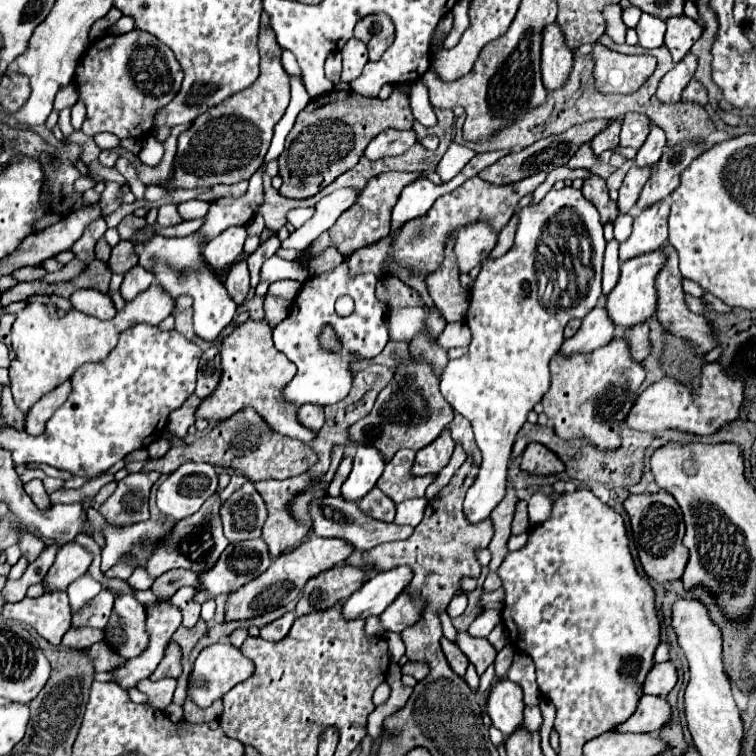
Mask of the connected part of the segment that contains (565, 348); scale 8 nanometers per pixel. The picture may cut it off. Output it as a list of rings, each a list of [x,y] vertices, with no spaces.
[[[596,305],[584,319],[580,329],[574,337],[564,339],[560,345],[560,355],[572,355],[572,353],[592,353],[600,347],[604,347],[608,341],[614,339],[614,325],[608,319],[604,305]]]

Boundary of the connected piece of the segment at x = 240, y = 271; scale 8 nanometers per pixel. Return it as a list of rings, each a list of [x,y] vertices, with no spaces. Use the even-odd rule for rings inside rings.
[[[242,259],[236,261],[236,263],[228,269],[224,283],[226,283],[226,289],[228,289],[228,293],[232,295],[232,299],[240,305],[240,303],[244,301],[248,289],[250,289],[250,275],[248,275],[248,265],[246,265],[246,261],[242,261]]]

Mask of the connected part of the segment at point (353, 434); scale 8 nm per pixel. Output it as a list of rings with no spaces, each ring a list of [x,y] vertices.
[[[418,359],[416,365],[398,365],[394,379],[380,391],[370,415],[348,429],[350,443],[376,447],[384,455],[384,461],[390,461],[398,449],[406,447],[418,451],[432,443],[432,439],[452,421],[452,405],[440,395],[438,383],[438,373],[422,359]]]

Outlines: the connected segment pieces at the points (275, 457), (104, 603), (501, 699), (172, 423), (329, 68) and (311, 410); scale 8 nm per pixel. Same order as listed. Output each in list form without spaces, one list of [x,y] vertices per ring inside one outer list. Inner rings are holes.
[[[242,409],[230,419],[218,423],[208,435],[198,439],[192,445],[186,447],[172,447],[164,457],[160,459],[148,459],[142,471],[160,471],[160,473],[172,473],[176,465],[182,461],[206,461],[216,463],[224,467],[234,467],[244,471],[250,481],[262,481],[262,479],[286,479],[304,473],[308,467],[316,463],[316,455],[310,451],[306,443],[300,443],[296,439],[284,437],[280,433],[274,433],[256,411]],[[254,463],[266,463],[264,467],[250,467]]]
[[[102,589],[84,609],[80,609],[74,617],[72,617],[72,625],[74,627],[96,627],[96,629],[104,629],[110,621],[110,613],[112,613],[112,603],[114,603],[114,593],[108,589]]]
[[[498,679],[492,683],[486,699],[486,713],[492,725],[506,737],[522,723],[522,689],[510,679]]]
[[[190,395],[188,401],[180,409],[176,409],[176,411],[170,413],[166,429],[172,431],[178,437],[186,437],[188,427],[194,425],[194,409],[198,407],[198,403],[200,403],[200,399],[196,395]]]
[[[330,53],[326,59],[326,77],[332,83],[340,83],[340,75],[342,75],[342,53]]]
[[[302,405],[298,409],[298,421],[316,433],[324,425],[324,411],[316,405]]]

